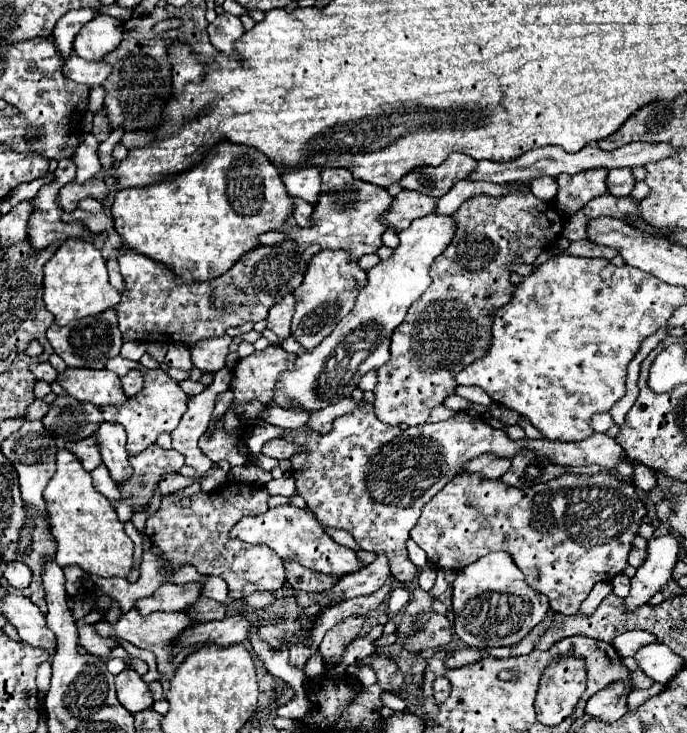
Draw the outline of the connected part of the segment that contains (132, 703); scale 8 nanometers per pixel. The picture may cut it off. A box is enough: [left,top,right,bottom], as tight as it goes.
[115,669,153,713]

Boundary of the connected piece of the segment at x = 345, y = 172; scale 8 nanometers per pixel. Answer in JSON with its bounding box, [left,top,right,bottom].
[115,167,393,345]

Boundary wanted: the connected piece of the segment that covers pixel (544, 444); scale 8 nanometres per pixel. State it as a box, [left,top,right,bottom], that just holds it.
[285,403,623,583]

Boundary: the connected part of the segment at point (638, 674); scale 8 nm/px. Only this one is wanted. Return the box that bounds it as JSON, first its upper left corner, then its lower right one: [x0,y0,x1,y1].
[631,671,653,689]

